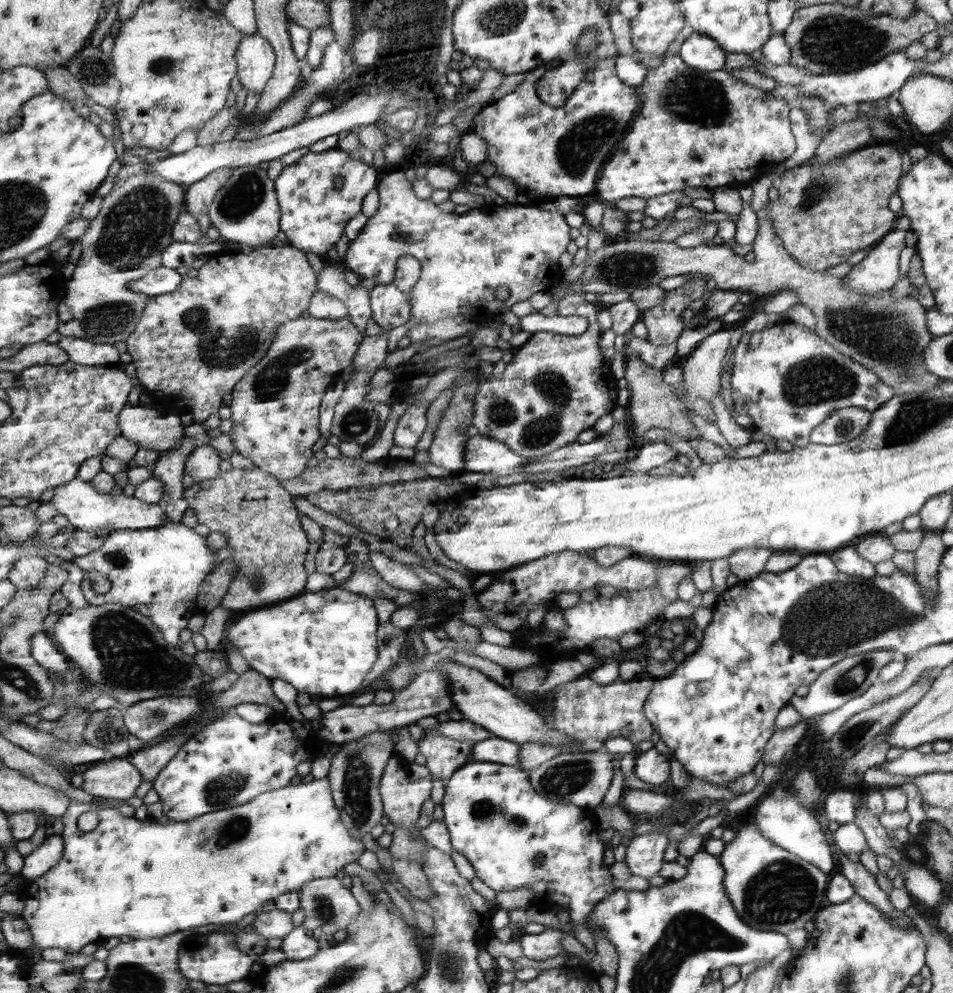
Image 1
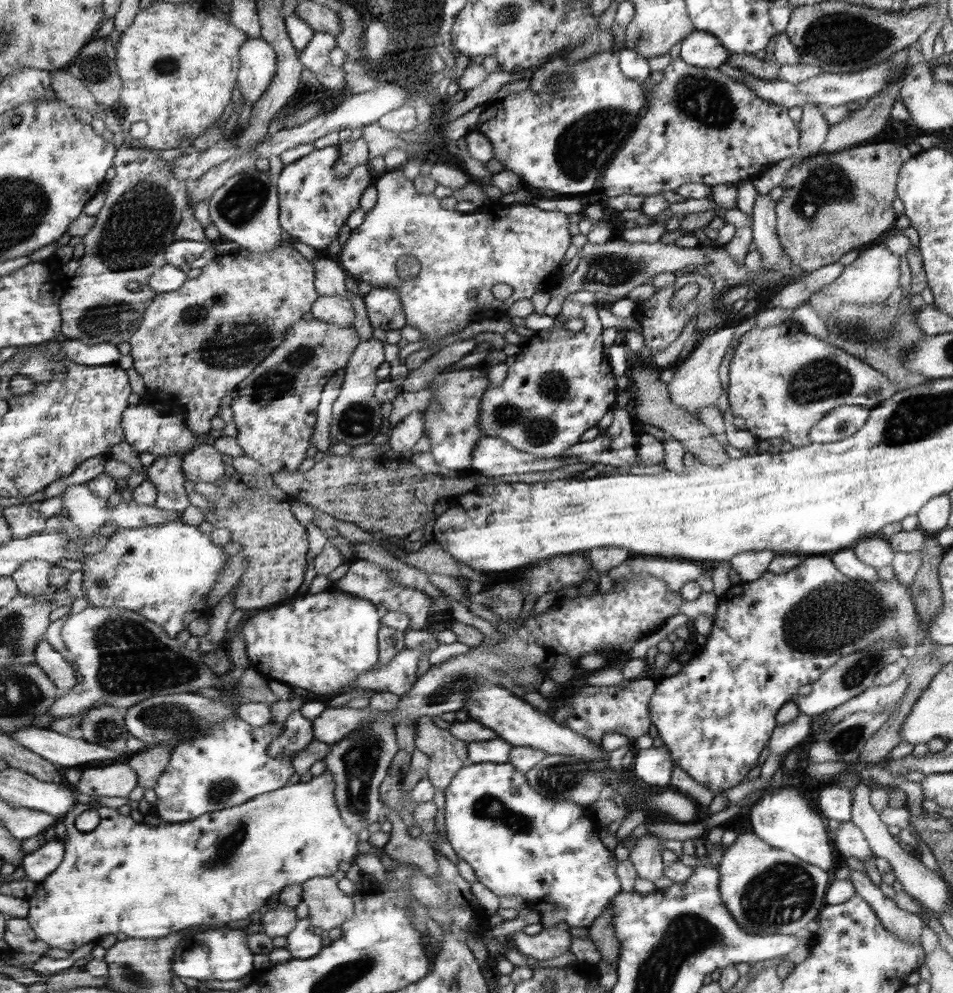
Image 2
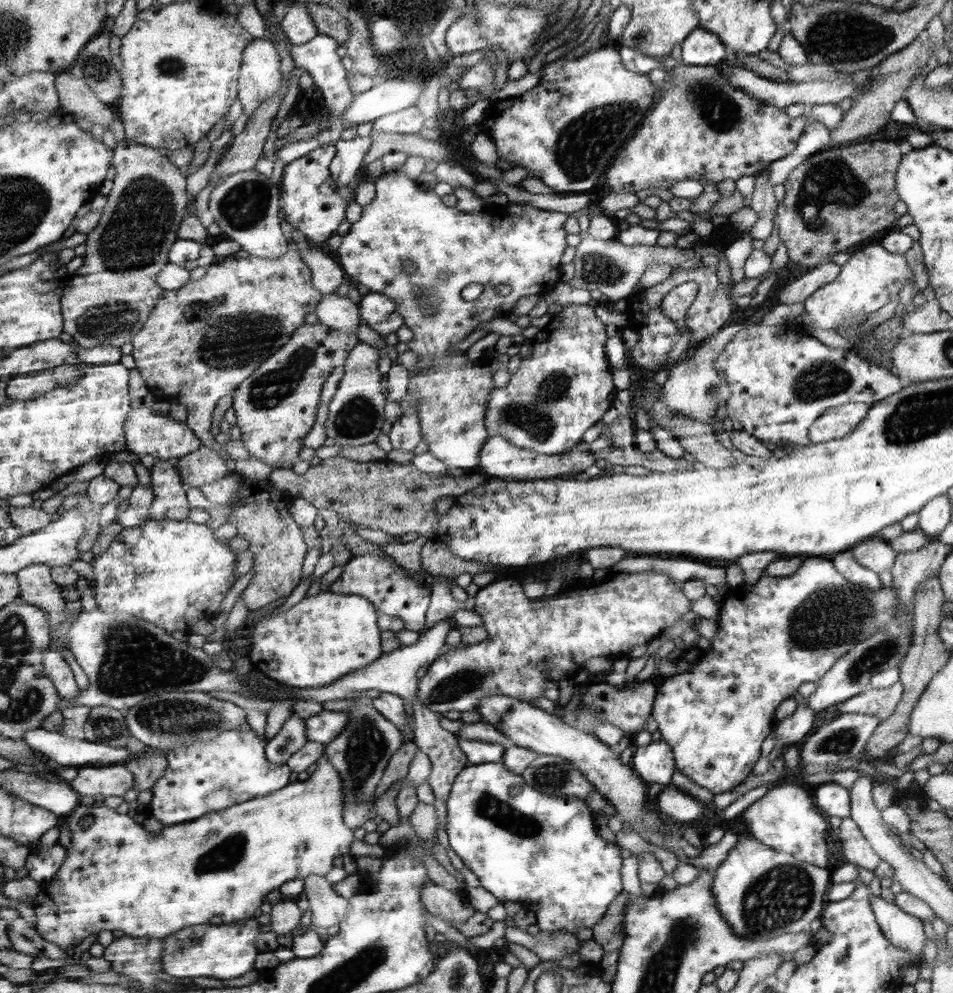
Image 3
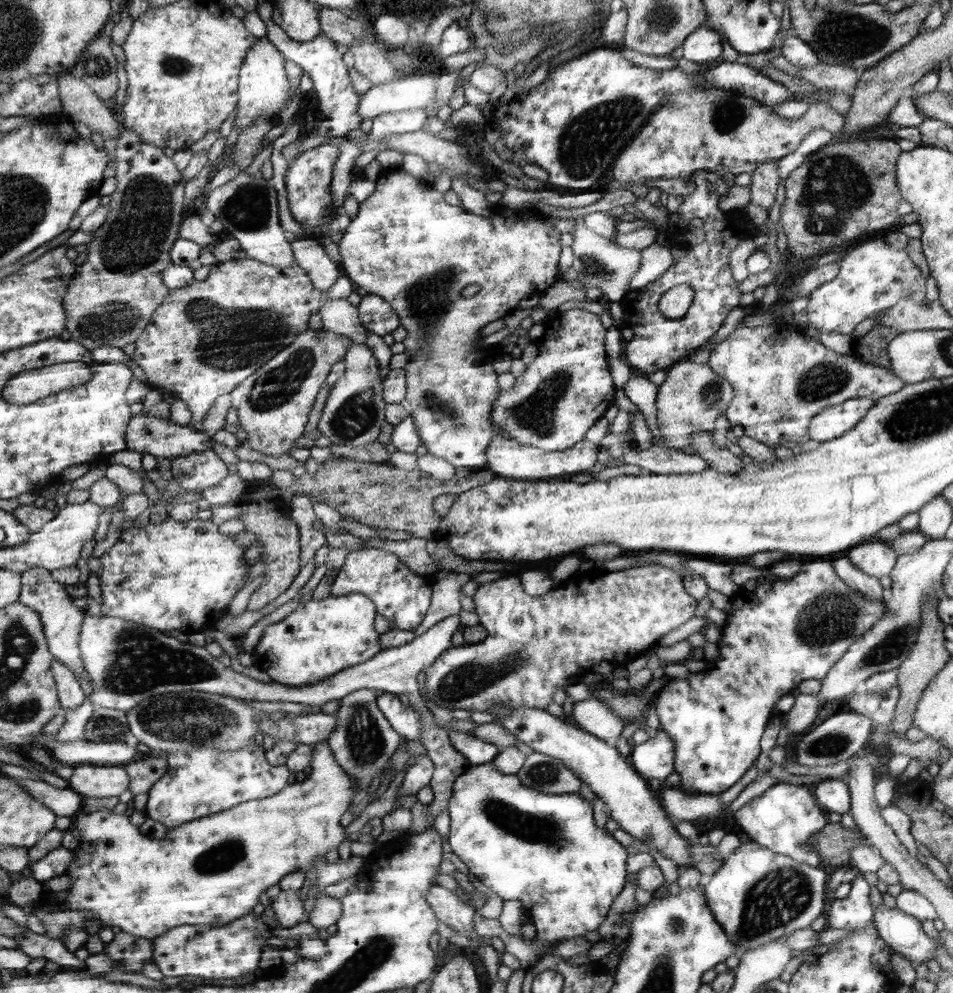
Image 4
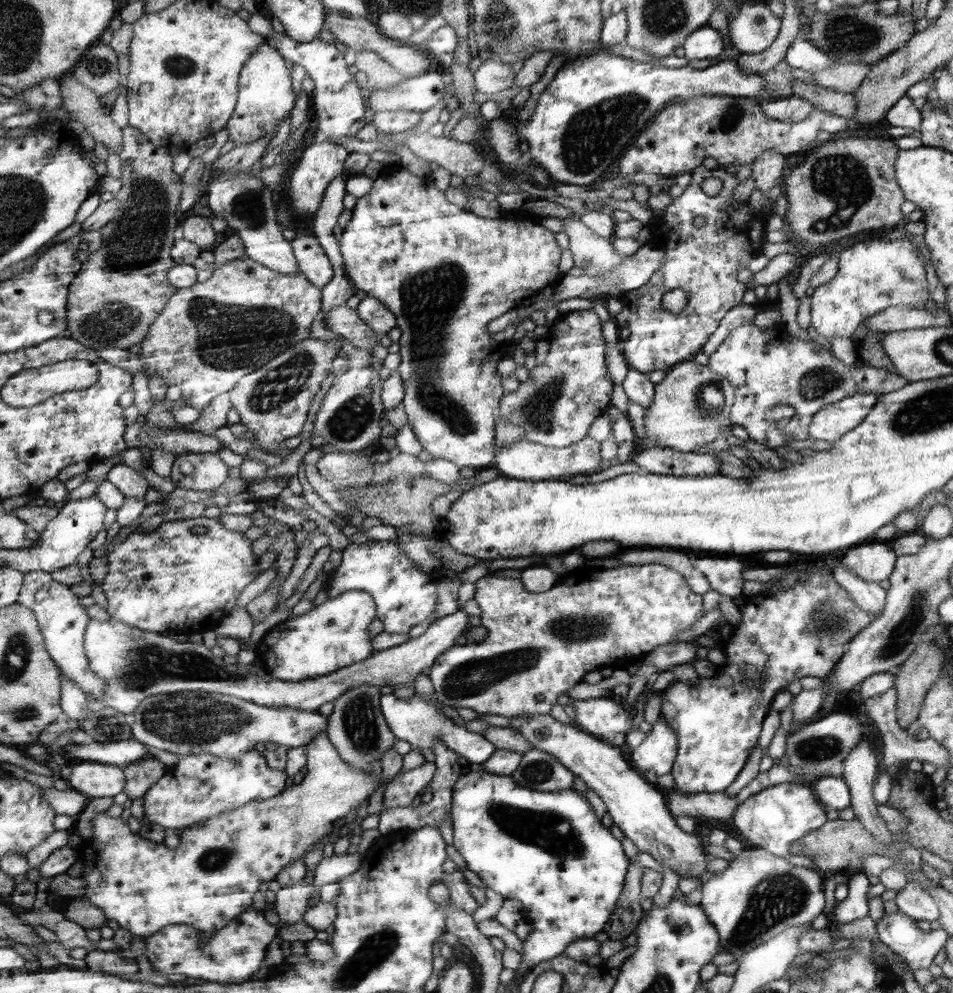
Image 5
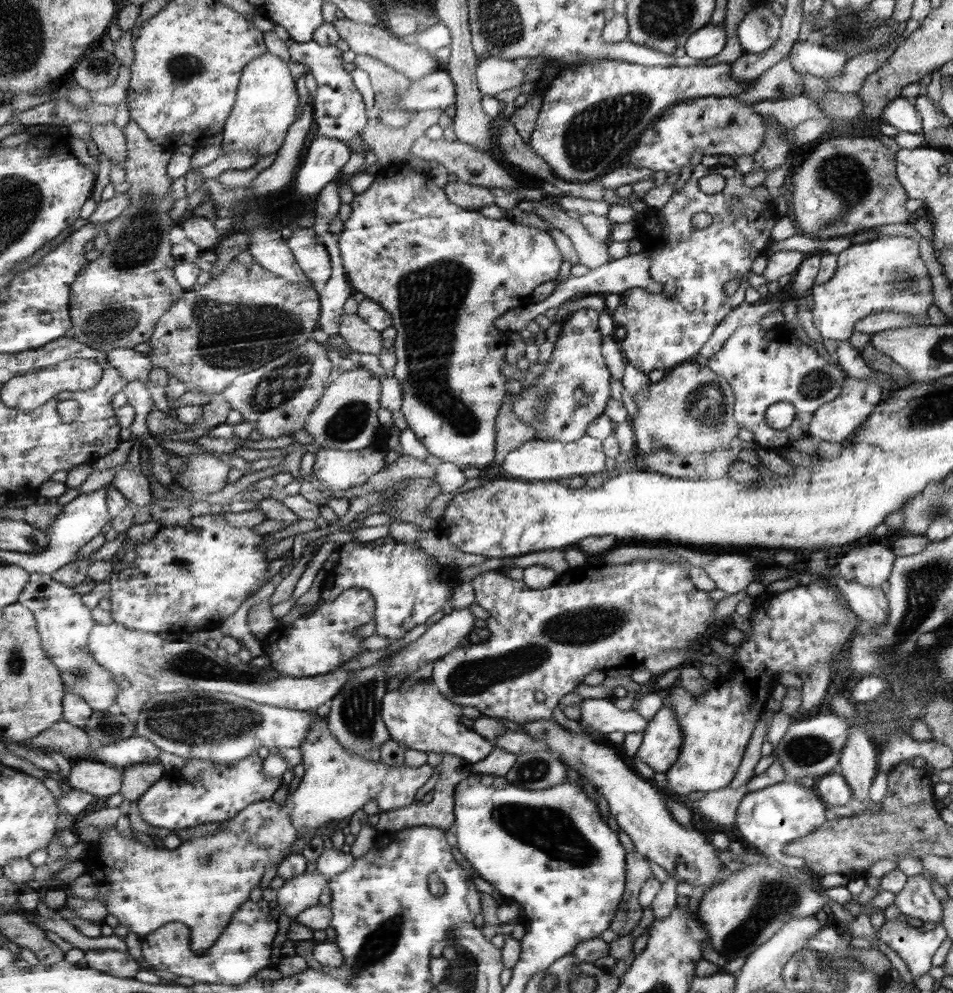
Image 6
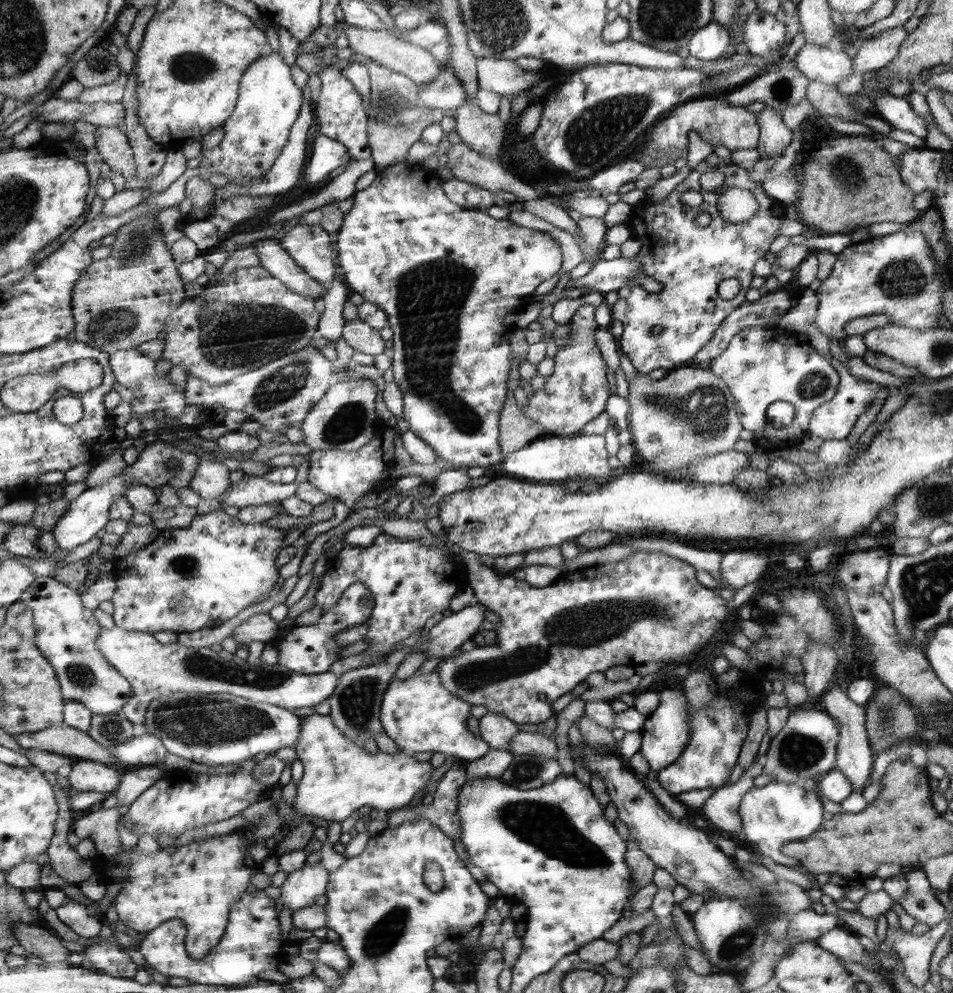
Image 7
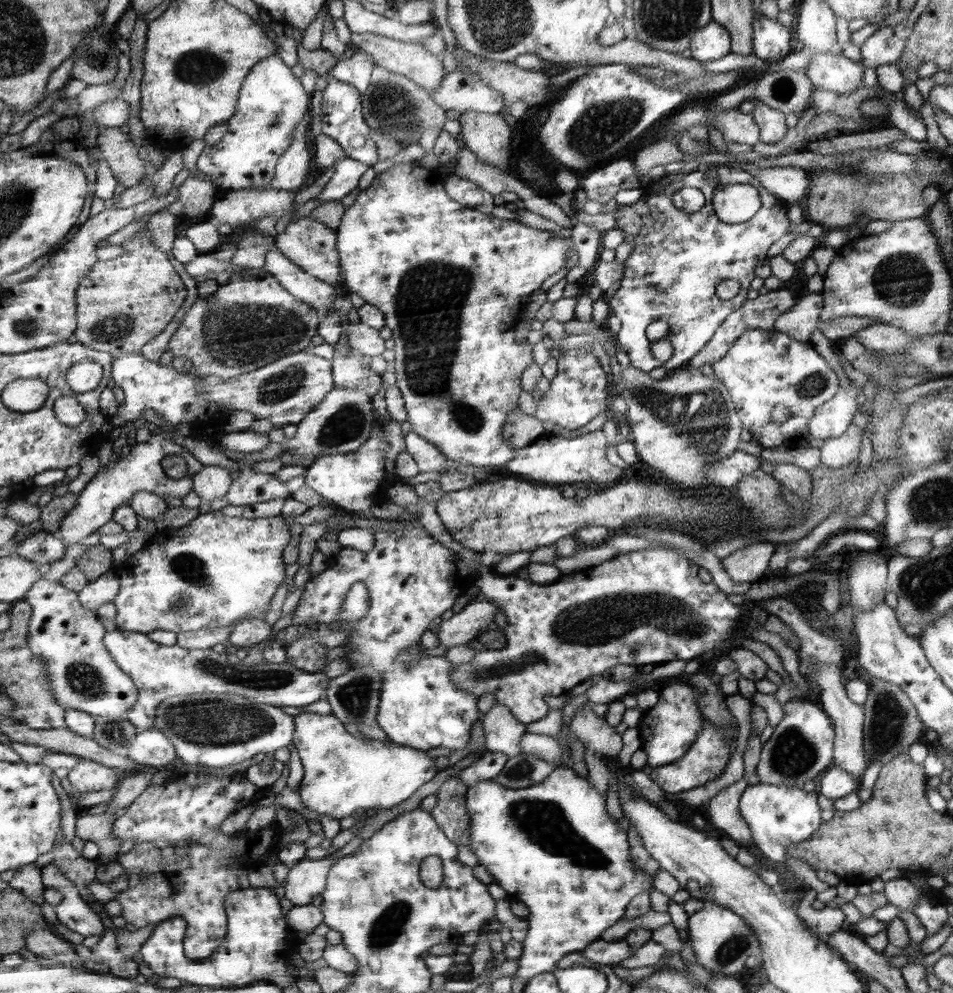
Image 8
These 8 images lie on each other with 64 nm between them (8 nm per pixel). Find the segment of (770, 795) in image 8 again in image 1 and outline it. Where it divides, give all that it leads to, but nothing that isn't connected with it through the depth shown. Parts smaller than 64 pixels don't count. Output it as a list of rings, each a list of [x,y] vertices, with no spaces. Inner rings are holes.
[[[788,792],[780,800],[776,800],[772,795],[767,796],[758,804],[758,808],[753,810],[753,818],[754,823],[760,825],[761,832],[769,837],[774,844],[807,860],[810,864],[816,865],[826,874],[835,873],[834,868],[836,869],[838,866],[834,862],[832,848],[828,844],[825,832],[822,831],[821,824],[811,810],[798,802],[798,798],[794,794]]]

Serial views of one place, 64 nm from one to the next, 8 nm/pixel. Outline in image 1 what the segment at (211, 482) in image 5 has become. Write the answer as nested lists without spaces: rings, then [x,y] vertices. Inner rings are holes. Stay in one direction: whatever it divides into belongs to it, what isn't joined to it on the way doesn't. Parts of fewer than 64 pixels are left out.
[[[205,445],[196,448],[190,458],[185,460],[184,472],[196,483],[216,478],[225,467],[220,454],[214,448]]]

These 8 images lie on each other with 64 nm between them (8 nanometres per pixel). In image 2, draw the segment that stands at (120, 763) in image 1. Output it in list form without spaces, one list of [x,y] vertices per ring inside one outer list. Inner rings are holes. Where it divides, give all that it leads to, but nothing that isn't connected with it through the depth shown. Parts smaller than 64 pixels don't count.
[[[126,760],[116,761],[100,767],[83,767],[80,782],[72,788],[96,800],[101,797],[128,798],[139,780],[137,772]]]

